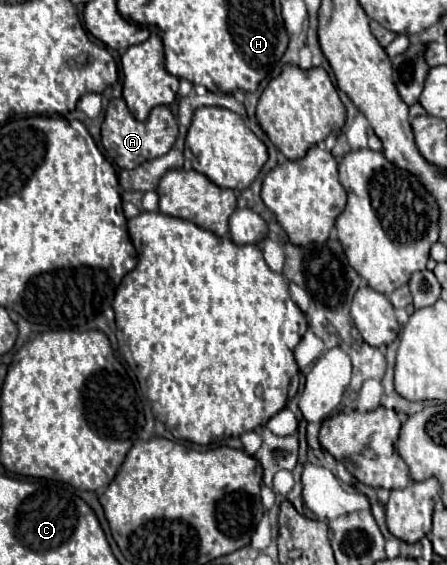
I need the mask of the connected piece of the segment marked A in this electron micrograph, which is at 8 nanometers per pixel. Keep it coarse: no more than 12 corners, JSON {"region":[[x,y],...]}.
{"region":[[111,100],[101,126],[107,156],[137,168],[163,156],[177,120],[155,106],[137,122],[123,100]]}

